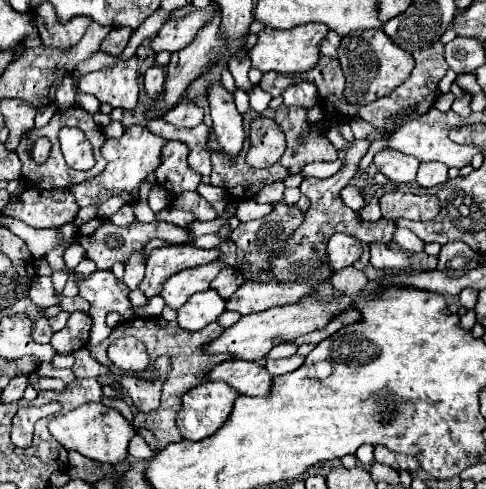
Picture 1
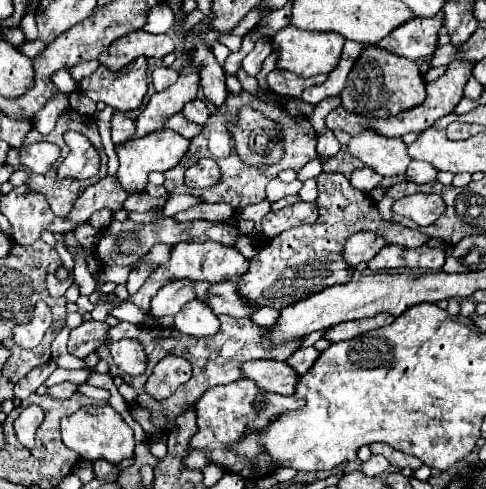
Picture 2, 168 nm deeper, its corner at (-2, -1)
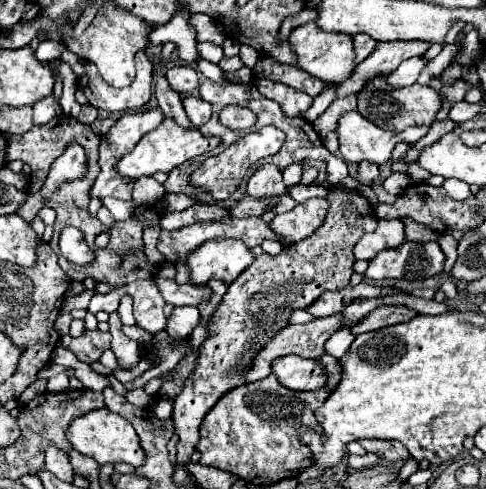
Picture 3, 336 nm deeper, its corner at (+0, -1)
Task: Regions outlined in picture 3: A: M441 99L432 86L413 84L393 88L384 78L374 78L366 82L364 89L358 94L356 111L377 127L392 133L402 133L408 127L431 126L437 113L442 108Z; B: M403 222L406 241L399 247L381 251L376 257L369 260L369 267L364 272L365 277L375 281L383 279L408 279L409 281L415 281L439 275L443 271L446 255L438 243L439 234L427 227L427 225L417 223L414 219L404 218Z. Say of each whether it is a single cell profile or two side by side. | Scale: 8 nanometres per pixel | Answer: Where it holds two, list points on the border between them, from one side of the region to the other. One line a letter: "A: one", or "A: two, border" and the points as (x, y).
A: one
B: two, border (406, 240), (434, 240), (437, 242)

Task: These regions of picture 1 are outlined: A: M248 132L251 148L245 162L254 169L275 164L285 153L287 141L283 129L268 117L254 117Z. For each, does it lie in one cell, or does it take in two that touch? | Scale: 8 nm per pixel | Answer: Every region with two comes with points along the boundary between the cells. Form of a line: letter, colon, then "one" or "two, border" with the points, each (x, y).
A: one

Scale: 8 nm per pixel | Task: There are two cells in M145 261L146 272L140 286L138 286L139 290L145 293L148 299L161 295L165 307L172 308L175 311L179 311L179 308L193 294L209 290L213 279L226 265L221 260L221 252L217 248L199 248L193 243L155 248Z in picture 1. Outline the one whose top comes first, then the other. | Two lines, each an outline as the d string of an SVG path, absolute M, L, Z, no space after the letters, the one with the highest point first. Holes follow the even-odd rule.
M193 243L155 248L146 261L146 272L138 286L148 299L160 295L162 284L181 270L197 268L204 264L216 263L221 252L215 249L199 248Z
M216 260L216 263L204 264L197 268L181 270L169 277L162 284L160 292L165 307L179 311L179 308L193 296L193 294L206 292L219 271L225 267L223 260Z

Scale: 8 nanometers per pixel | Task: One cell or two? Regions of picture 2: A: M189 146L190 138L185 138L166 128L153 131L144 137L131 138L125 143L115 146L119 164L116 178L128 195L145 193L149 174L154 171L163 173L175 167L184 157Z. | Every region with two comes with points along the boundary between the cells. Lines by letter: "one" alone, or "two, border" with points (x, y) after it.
A: one

